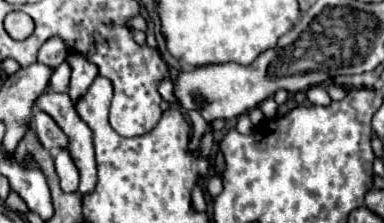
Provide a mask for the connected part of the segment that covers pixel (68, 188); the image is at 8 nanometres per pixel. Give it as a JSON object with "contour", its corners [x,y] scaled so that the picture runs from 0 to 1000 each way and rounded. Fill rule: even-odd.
{"contour":[[[159,673],[143,700],[143,753],[148,753],[148,780],[159,798],[164,861],[201,861],[201,843],[206,843],[206,762],[201,762],[201,744],[185,717],[174,673]]]}

